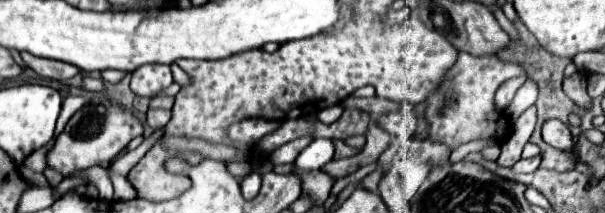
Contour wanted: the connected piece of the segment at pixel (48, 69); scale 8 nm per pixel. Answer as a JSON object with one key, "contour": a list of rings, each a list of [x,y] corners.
{"contour":[[[26,51],[22,53],[22,59],[40,77],[48,77],[48,79],[56,79],[56,81],[64,81],[64,79],[70,79],[76,73],[80,73],[80,69],[76,65],[70,65],[70,63],[64,63],[64,61],[56,61],[56,59],[40,59],[40,57],[34,57],[34,55],[26,53]]]}

